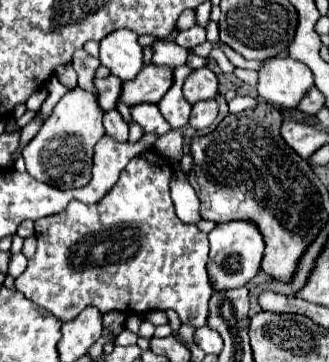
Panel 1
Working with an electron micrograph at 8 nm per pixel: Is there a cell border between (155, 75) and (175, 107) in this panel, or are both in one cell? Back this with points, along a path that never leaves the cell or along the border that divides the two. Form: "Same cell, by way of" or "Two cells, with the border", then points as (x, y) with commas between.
Two cells, with the border (157, 104), (163, 99), (163, 96), (165, 96), (165, 94), (171, 89), (171, 86), (173, 86), (174, 69)

